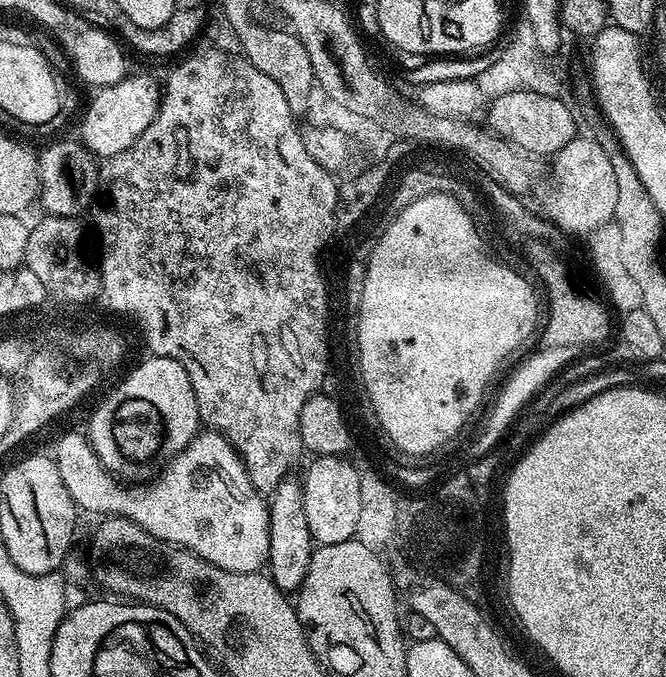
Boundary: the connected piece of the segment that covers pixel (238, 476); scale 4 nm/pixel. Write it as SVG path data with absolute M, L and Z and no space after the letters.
M83 431L66 433L56 444L54 459L77 509L104 512L100 514L105 517L124 516L154 538L188 548L227 572L259 572L267 565L268 505L250 482L240 455L221 432L197 432L147 487L129 486L113 476L96 457Z

